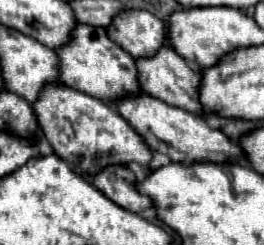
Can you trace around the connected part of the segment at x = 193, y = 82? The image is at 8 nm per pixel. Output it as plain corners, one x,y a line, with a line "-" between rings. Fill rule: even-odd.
164,45
160,47
152,57
138,57
136,61
136,71
138,71
138,83
142,93
156,97
168,105
186,109
190,113
200,115
200,103
198,103
198,83
200,83
200,73
194,71
180,55
174,53
172,47

